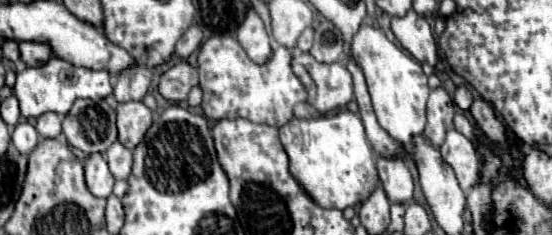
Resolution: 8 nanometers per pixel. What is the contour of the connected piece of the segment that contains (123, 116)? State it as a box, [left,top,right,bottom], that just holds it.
[117,102,153,150]

